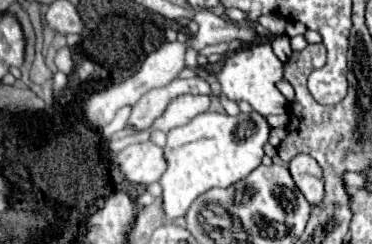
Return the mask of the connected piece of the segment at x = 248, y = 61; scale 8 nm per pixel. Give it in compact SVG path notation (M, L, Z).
M267 43L249 45L249 47L235 51L233 55L229 55L225 59L221 71L215 73L215 79L221 87L223 97L227 97L235 103L247 101L257 113L263 113L265 117L281 115L287 111L287 101L277 89L277 83L283 79L283 63L279 61L279 57L273 53L273 49Z

